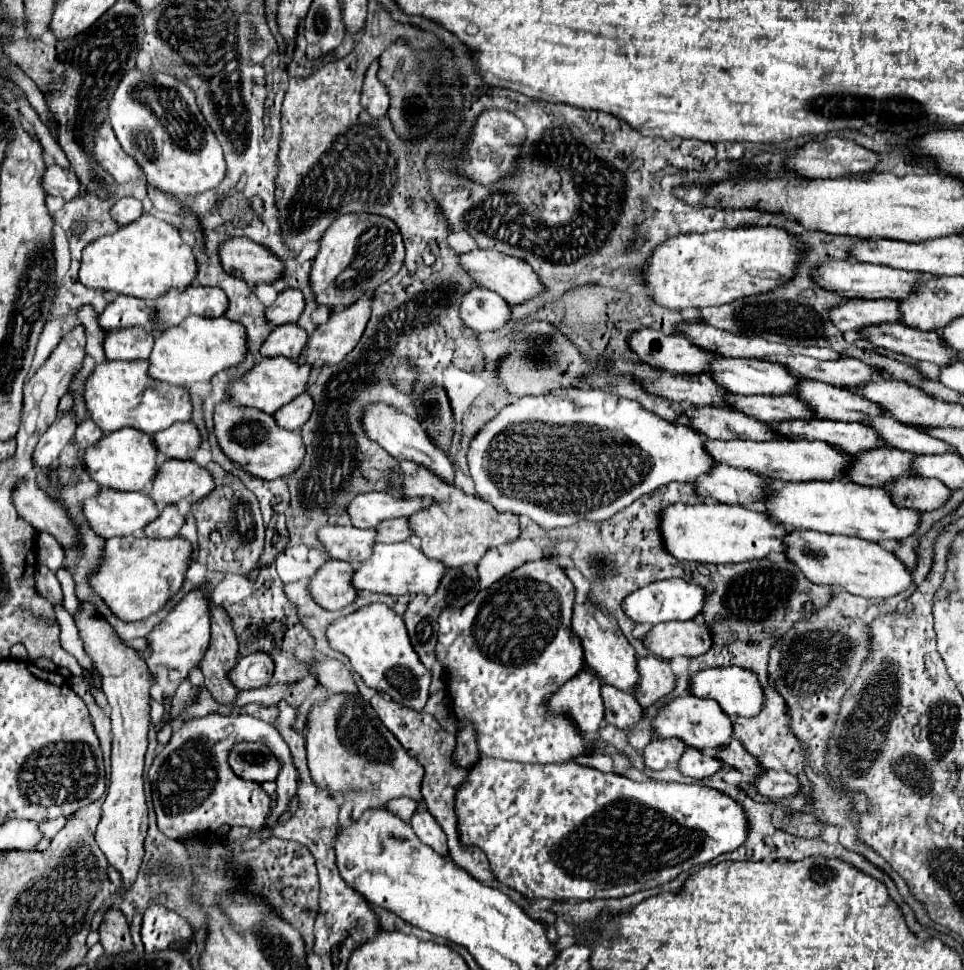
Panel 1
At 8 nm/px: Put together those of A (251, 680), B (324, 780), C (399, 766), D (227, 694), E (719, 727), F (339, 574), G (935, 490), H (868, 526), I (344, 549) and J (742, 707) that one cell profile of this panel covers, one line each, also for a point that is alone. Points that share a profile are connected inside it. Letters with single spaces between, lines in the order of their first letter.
A
B C
D
E
F
G
H
I
J

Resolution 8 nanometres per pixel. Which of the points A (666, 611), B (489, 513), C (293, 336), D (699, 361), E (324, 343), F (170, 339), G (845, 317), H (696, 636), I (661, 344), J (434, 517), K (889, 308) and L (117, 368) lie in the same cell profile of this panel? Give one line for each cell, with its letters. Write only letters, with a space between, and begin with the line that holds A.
A
B J
C
D I
E
F
G K
H
L

